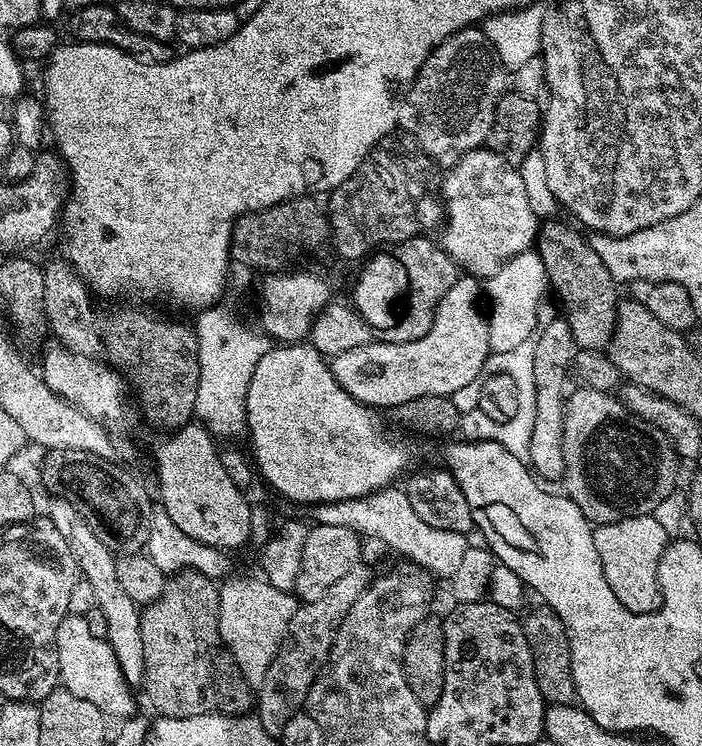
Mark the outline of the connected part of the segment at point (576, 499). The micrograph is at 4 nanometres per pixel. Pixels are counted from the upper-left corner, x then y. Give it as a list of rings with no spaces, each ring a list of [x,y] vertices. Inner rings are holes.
[[[586,386],[577,387],[572,397],[566,400],[563,405],[564,410],[564,429],[562,430],[562,454],[564,455],[564,474],[562,477],[563,491],[582,510],[585,518],[592,521],[593,525],[609,524],[618,522],[622,518],[634,518],[635,516],[650,516],[657,510],[656,507],[667,498],[672,492],[672,487],[676,484],[676,464],[678,457],[676,451],[668,444],[668,439],[656,428],[651,428],[646,422],[642,422],[630,410],[626,410],[623,403],[615,395],[598,390],[590,390]]]

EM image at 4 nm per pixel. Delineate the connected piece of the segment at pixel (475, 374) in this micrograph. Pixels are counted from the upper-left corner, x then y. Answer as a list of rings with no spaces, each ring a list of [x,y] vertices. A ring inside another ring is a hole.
[[[467,274],[457,277],[454,286],[443,295],[442,301],[436,307],[436,320],[431,324],[426,335],[410,343],[373,340],[363,344],[362,347],[355,347],[354,350],[343,351],[342,354],[333,357],[330,362],[335,380],[360,404],[380,410],[388,406],[395,408],[402,402],[413,401],[414,398],[457,395],[456,392],[468,387],[472,382],[474,384],[479,379],[491,352],[487,317],[481,305],[480,308],[478,306],[479,298],[481,301],[482,286],[479,279]]]

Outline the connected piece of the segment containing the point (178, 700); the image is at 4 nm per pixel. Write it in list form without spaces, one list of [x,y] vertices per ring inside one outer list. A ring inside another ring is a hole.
[[[177,572],[165,583],[155,600],[143,605],[140,634],[144,655],[142,689],[152,708],[160,716],[243,716],[254,708],[254,688],[242,678],[242,670],[234,662],[220,633],[220,589],[217,581],[201,572]]]

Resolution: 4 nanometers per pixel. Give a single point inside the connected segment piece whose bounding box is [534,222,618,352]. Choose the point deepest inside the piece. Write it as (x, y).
(586, 290)

